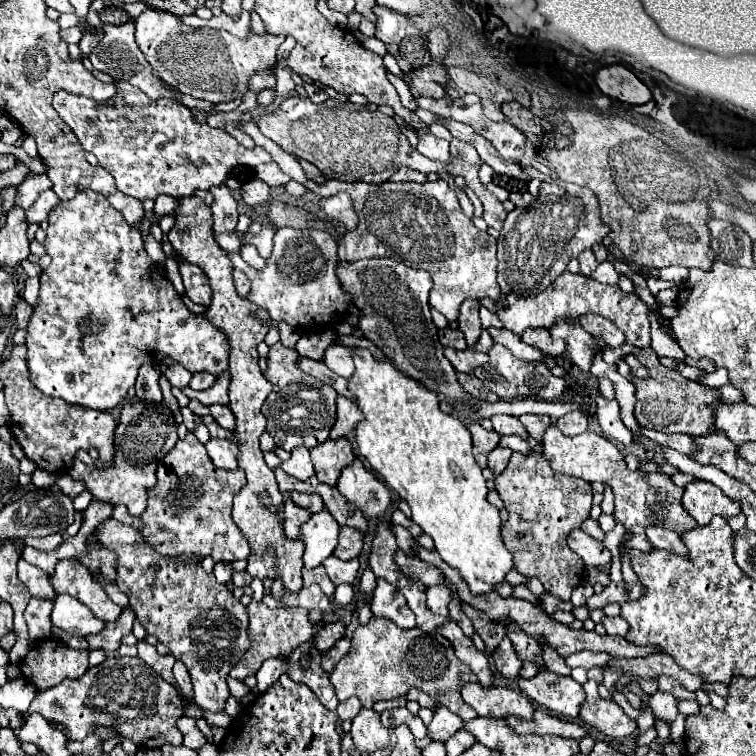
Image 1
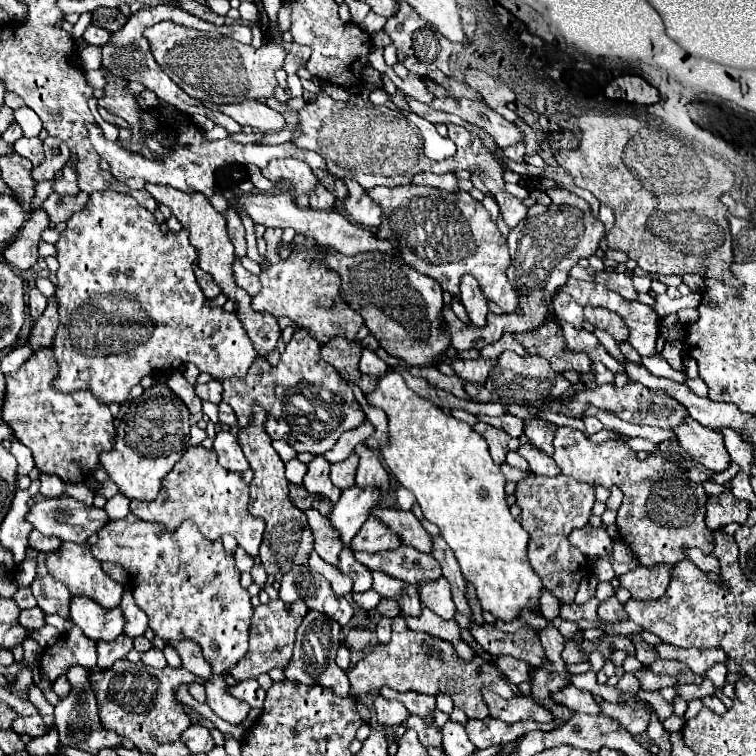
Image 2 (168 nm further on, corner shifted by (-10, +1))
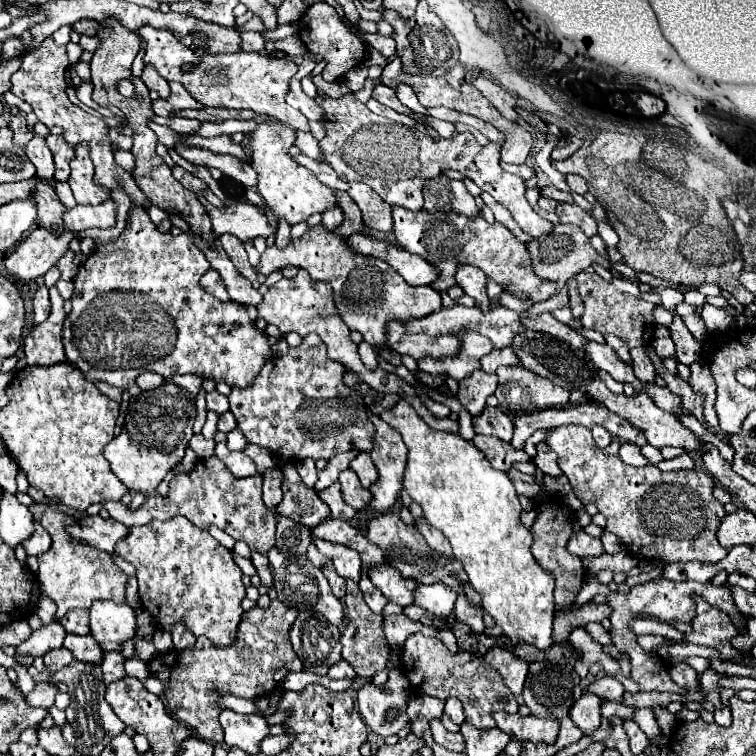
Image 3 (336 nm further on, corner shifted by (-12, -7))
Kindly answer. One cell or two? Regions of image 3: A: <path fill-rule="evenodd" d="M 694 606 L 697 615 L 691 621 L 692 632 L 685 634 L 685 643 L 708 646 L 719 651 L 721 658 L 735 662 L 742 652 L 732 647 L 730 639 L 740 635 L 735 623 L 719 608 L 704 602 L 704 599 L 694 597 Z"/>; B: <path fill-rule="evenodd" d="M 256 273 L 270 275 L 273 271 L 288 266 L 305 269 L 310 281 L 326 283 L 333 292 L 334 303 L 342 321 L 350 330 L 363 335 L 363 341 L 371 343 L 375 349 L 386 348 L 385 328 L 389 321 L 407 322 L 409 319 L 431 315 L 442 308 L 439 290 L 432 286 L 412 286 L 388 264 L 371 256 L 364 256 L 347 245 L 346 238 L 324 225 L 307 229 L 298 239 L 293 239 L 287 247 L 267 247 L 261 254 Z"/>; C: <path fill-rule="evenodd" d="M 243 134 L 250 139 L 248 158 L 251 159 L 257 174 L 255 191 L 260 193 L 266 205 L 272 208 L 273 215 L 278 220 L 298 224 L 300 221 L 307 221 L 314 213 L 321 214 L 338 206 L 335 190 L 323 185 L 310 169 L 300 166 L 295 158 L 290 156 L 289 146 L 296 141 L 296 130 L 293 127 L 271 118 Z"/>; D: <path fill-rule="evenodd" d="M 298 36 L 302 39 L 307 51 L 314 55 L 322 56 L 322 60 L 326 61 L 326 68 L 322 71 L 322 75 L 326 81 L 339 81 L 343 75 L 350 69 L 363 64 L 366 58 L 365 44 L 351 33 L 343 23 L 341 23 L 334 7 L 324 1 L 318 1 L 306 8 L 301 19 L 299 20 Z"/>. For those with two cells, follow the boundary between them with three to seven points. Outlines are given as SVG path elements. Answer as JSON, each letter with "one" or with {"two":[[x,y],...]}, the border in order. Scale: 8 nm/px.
{"A":"one","B":"one","C":"one","D":"one"}

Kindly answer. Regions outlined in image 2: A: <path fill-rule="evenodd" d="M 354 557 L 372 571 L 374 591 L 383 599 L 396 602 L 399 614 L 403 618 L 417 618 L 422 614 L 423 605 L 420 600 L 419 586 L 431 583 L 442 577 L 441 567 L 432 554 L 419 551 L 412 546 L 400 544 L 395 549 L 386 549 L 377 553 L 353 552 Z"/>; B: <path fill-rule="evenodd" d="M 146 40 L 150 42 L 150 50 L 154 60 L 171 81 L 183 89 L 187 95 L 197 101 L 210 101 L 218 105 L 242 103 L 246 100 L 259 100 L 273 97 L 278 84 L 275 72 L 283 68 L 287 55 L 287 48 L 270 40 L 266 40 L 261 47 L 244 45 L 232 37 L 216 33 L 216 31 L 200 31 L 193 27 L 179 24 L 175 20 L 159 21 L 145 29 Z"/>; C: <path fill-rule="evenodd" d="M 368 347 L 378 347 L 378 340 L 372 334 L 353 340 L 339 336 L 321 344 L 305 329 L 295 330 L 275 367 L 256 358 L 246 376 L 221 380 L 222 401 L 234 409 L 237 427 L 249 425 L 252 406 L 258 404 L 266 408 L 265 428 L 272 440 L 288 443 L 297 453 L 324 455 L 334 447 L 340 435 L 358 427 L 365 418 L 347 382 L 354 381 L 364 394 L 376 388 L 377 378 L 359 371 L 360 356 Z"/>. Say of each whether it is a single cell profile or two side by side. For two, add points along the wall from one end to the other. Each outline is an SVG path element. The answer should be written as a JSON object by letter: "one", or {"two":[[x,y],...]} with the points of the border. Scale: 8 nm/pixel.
{"A":{"two":[[372,572],[375,569],[382,570],[391,577],[399,578],[417,587]]},"B":"one","C":{"two":[[321,344],[320,357],[325,362],[328,362],[347,381]]}}

